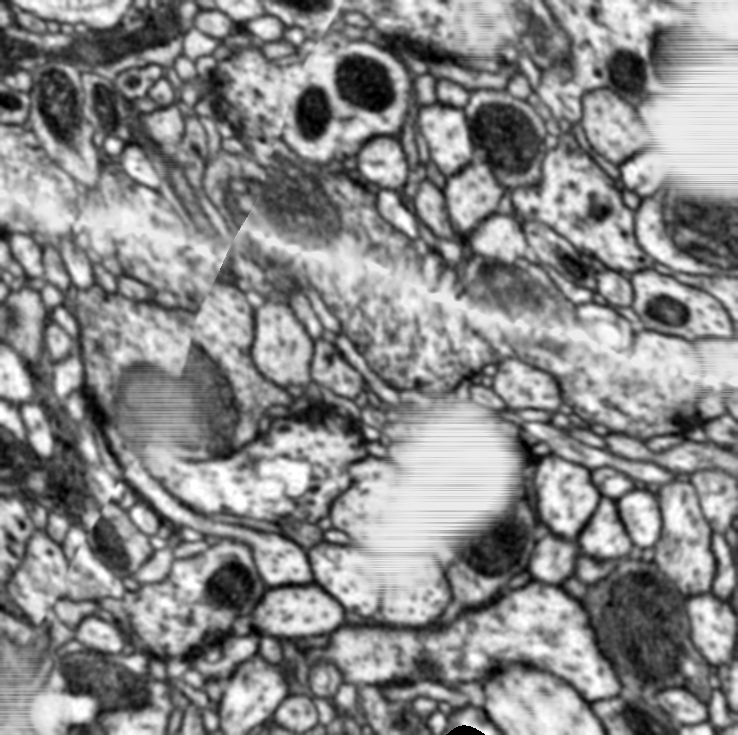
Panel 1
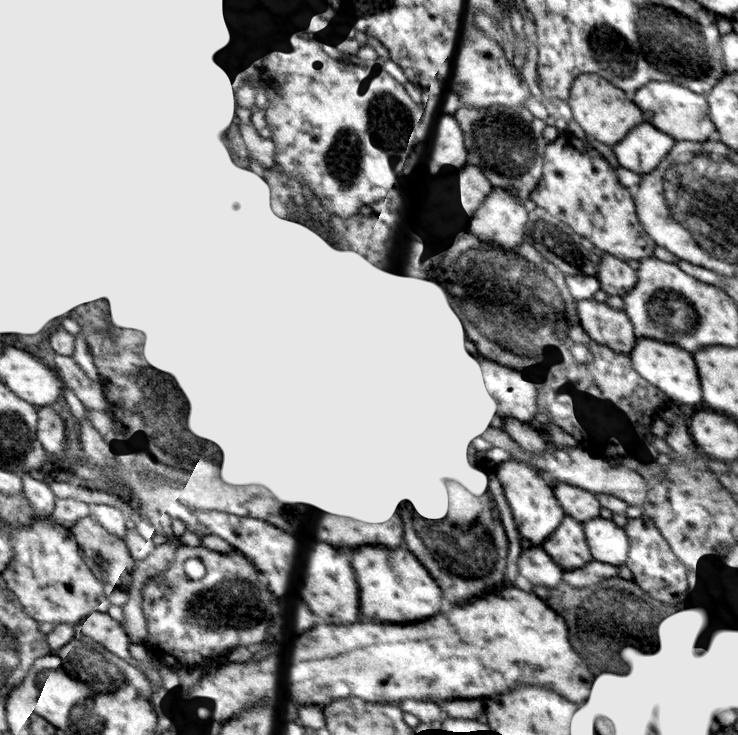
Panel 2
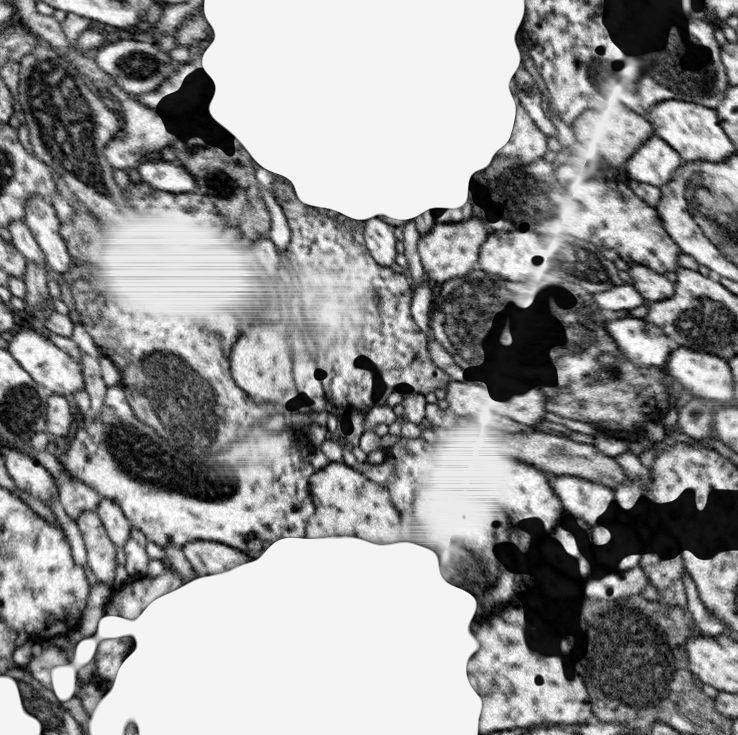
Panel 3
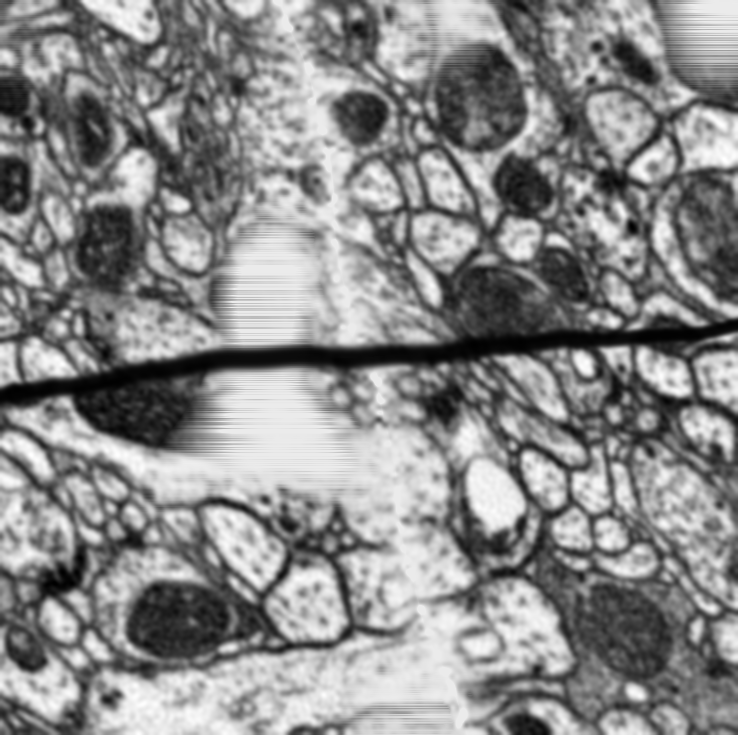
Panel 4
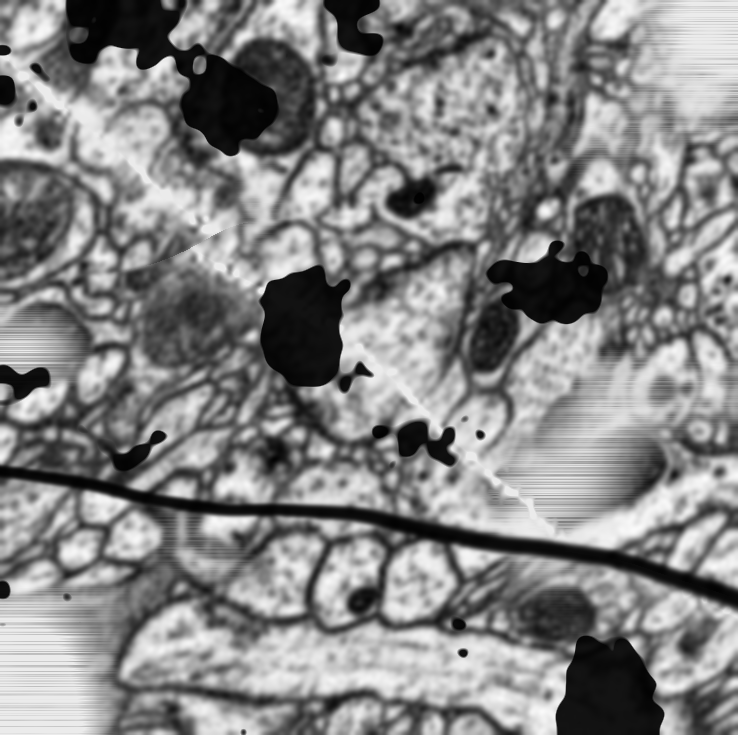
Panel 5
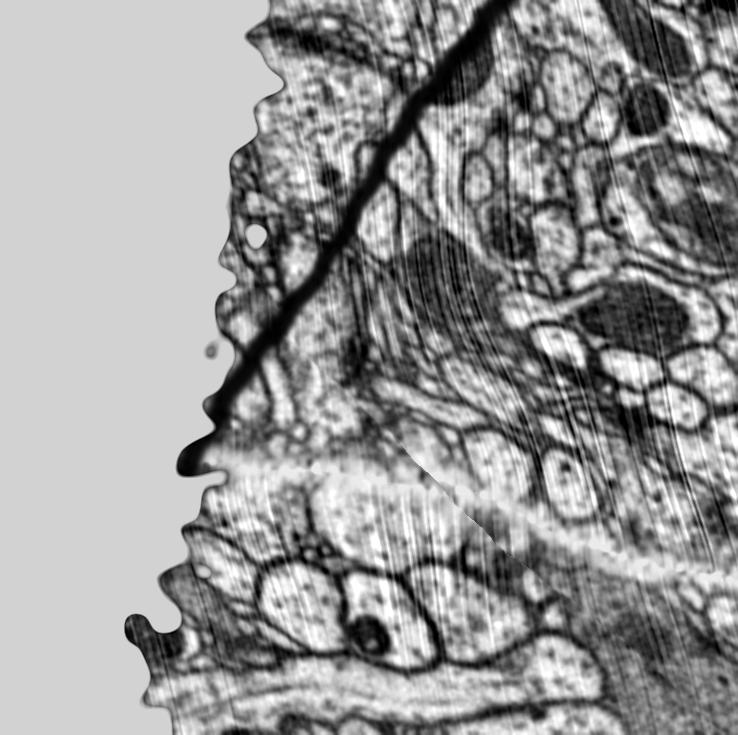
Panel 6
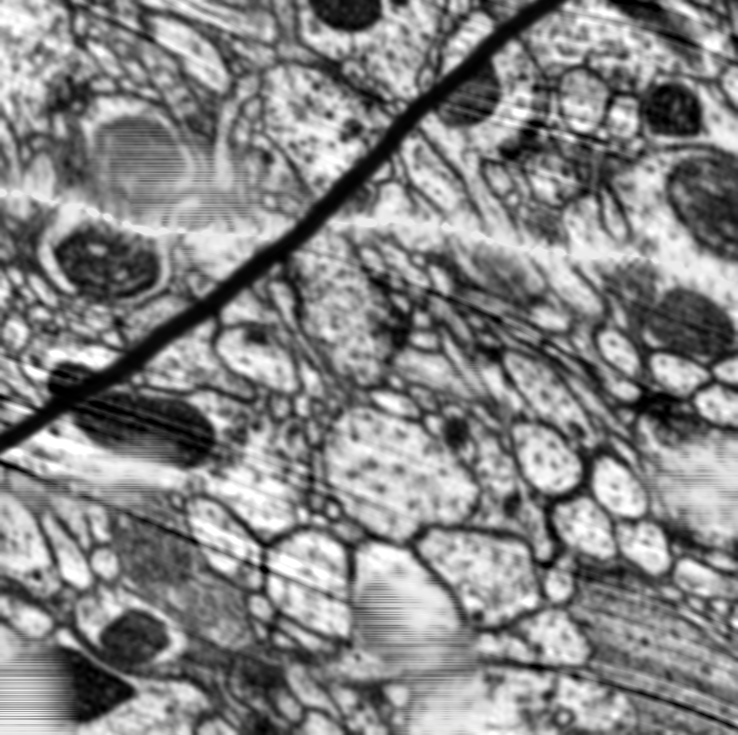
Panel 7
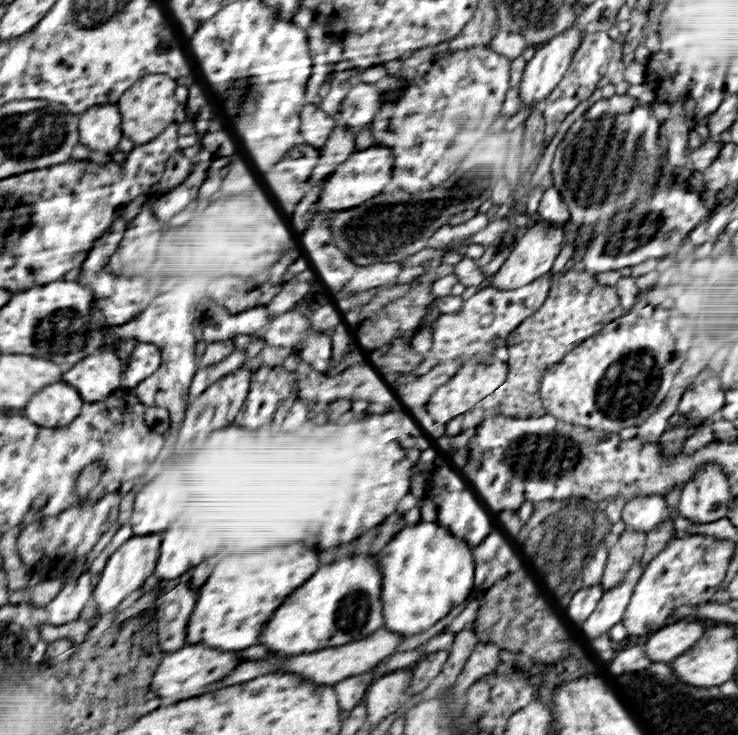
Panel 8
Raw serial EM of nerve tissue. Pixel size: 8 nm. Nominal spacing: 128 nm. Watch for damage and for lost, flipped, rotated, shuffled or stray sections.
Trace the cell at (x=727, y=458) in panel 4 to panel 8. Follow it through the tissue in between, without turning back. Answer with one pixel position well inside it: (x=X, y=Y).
(x=59, y=404)

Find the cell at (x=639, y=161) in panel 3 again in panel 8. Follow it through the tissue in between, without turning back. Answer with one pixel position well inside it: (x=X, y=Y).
(x=98, y=127)

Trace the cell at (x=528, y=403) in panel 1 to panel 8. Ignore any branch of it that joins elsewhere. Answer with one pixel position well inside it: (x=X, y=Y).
(x=217, y=408)

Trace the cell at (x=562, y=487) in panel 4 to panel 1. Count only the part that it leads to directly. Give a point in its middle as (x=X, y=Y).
(x=565, y=500)

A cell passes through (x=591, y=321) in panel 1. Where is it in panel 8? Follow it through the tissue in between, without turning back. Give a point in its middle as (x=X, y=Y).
(x=145, y=357)

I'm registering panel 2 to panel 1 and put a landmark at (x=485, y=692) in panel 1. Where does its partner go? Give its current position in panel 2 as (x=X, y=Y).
(x=476, y=697)

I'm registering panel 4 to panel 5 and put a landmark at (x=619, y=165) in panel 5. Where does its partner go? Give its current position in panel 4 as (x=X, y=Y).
(x=102, y=167)

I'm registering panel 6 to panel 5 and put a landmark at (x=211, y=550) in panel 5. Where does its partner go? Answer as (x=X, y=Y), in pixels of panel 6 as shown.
(x=518, y=582)

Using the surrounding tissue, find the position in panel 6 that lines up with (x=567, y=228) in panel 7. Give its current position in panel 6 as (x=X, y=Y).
(x=533, y=228)

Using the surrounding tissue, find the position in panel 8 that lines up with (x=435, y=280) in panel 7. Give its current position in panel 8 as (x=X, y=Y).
(x=310, y=305)

